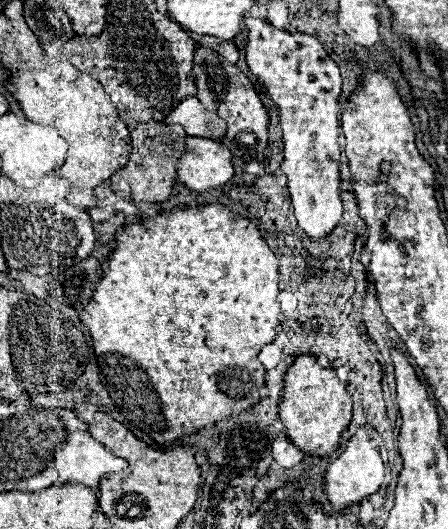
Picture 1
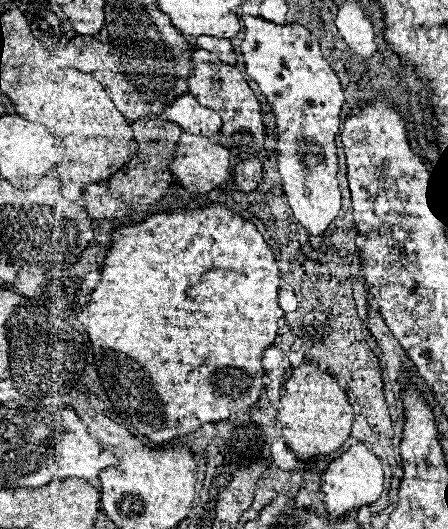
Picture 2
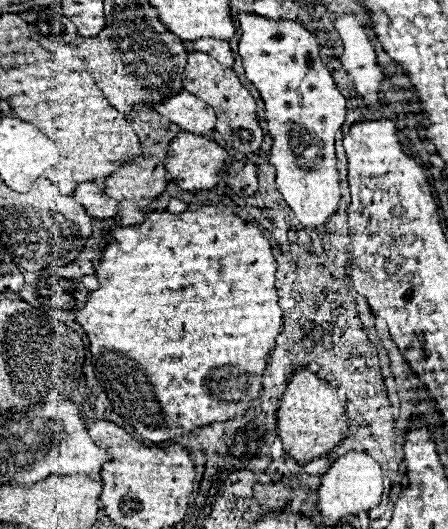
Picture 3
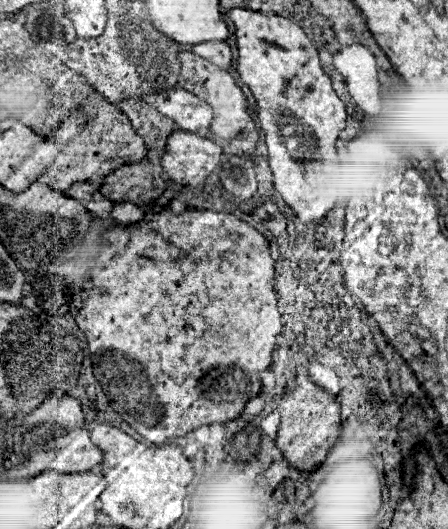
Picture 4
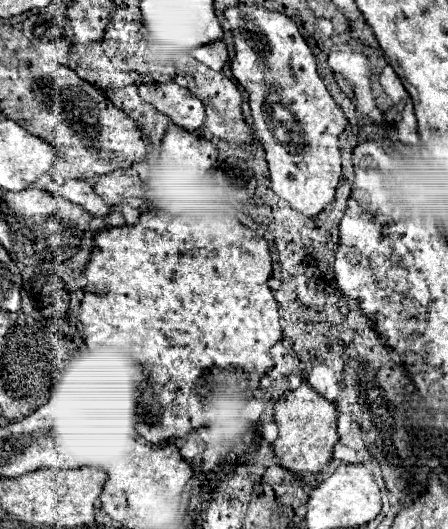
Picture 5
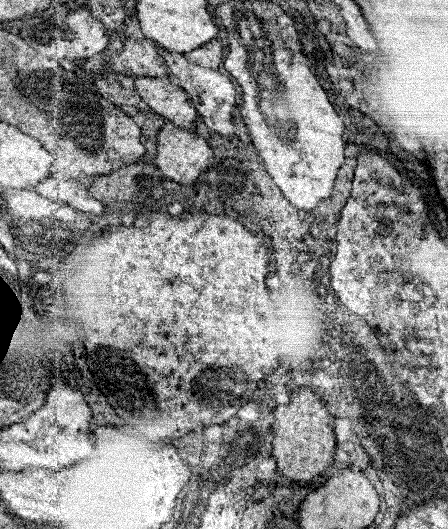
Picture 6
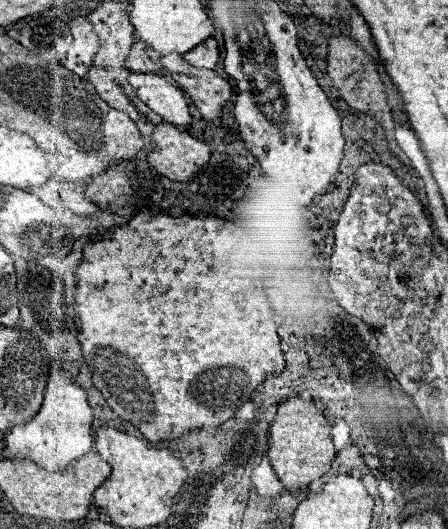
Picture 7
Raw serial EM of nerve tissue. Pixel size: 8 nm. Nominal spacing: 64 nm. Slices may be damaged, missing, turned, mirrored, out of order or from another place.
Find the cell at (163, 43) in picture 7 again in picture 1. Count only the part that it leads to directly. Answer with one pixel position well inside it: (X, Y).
(209, 2)

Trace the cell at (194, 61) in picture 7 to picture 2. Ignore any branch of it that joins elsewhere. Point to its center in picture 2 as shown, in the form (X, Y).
(223, 50)

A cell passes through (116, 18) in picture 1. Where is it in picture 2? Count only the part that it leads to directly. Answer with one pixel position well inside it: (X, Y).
(144, 63)

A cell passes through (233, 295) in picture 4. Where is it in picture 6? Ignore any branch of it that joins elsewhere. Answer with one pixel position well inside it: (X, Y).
(176, 317)

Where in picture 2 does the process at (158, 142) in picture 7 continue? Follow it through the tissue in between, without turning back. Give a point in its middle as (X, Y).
(201, 165)

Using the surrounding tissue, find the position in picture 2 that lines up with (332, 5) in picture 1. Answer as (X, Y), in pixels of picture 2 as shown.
(332, 5)

